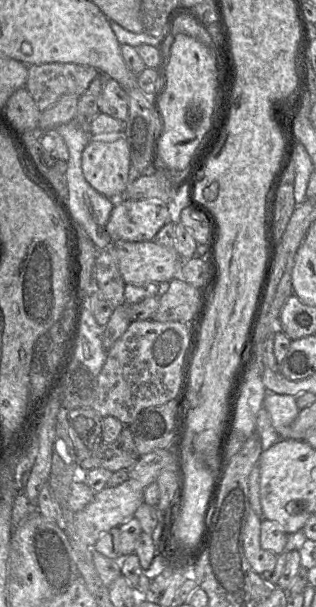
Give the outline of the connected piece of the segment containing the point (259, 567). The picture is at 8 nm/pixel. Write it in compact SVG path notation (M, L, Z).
M250 511L245 529L243 548L245 556L252 569L259 575L273 570L277 563L277 556L273 552L262 549L260 545L260 528L263 516Z

